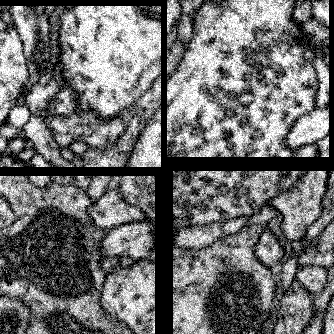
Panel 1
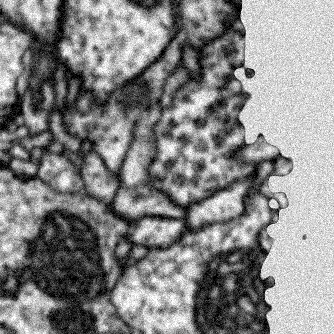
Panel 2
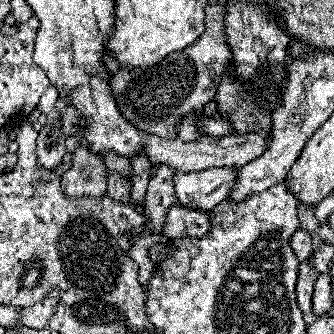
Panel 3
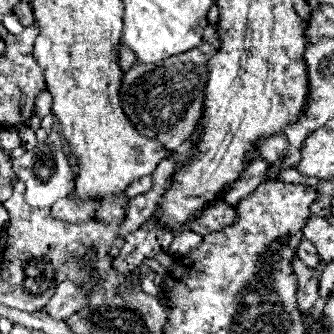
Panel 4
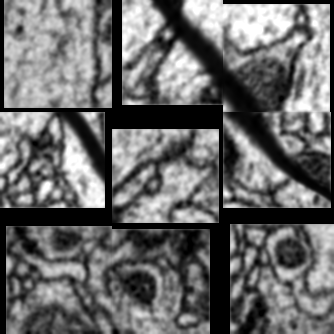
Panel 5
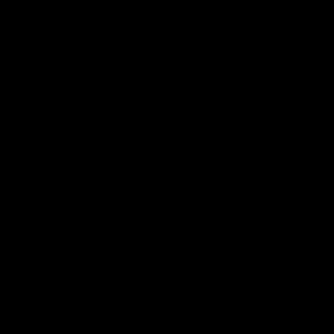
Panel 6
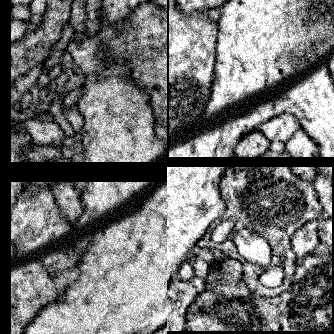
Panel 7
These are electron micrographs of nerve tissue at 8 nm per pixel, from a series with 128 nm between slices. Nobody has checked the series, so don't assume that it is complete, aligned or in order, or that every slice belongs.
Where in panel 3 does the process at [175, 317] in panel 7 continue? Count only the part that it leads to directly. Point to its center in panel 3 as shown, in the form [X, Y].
[39, 242]

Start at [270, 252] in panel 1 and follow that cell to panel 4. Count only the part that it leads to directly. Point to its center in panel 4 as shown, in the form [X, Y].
[307, 251]

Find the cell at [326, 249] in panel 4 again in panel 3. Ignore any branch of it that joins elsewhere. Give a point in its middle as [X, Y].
[323, 259]

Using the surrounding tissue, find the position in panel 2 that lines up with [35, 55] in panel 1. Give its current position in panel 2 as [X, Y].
[25, 66]

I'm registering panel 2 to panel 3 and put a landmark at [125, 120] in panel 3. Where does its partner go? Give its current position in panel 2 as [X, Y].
[99, 123]

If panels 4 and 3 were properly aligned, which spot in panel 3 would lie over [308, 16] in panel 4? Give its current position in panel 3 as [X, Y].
[306, 10]

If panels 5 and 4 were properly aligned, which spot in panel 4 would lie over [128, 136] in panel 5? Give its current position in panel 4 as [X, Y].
[252, 134]

